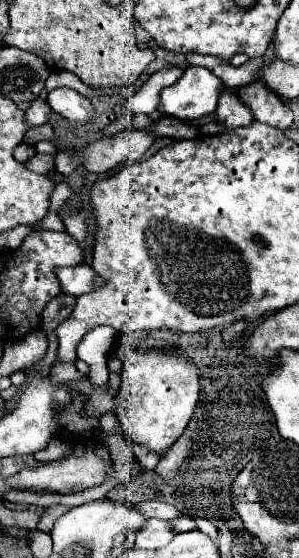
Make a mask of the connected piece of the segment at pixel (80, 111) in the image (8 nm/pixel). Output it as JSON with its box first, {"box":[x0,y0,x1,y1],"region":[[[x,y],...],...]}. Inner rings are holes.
{"box":[46,88,94,124],"region":[[[54,88],[52,92],[48,92],[46,102],[54,112],[62,114],[66,120],[72,120],[76,124],[84,124],[94,116],[88,98],[84,98],[72,88]]]}

